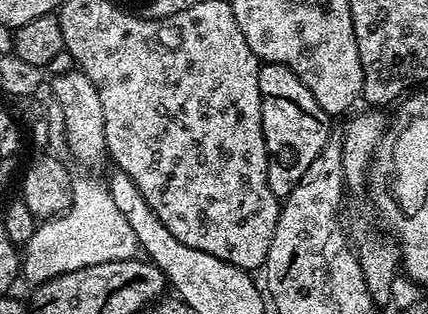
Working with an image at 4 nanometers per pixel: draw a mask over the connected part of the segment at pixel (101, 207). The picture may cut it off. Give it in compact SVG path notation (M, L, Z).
M76 175L71 182L71 204L60 216L42 221L33 238L21 252L21 276L31 286L43 284L55 276L101 262L129 260L136 255L137 245L125 214L117 210L113 198L102 183L90 184L83 176Z

